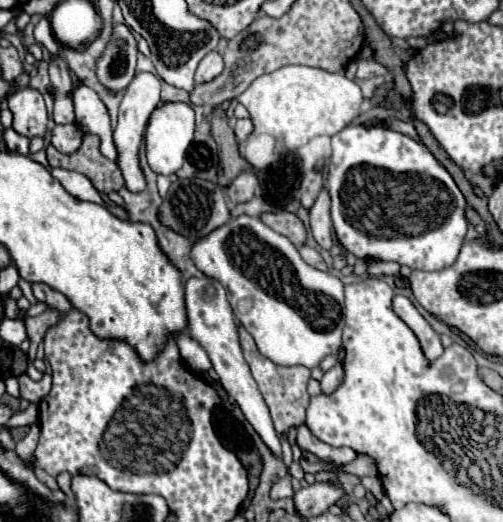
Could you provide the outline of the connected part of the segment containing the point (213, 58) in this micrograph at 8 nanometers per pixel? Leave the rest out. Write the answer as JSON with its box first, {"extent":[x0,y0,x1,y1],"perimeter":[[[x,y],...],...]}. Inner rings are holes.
{"extent":[196,52,224,84],"perimeter":[[[208,52],[208,54],[200,60],[200,64],[198,64],[198,68],[196,68],[196,84],[214,80],[222,70],[224,70],[224,60],[222,60],[222,56],[220,56],[218,52]]]}

